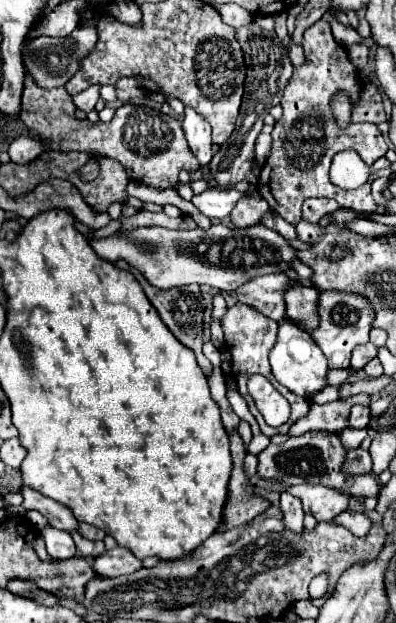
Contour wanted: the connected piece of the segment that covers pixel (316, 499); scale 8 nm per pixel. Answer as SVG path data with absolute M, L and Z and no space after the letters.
M310 483L292 485L286 491L290 495L300 497L304 513L312 513L316 521L330 521L338 513L346 511L350 499L348 495L336 489L328 489L324 485L310 485Z

